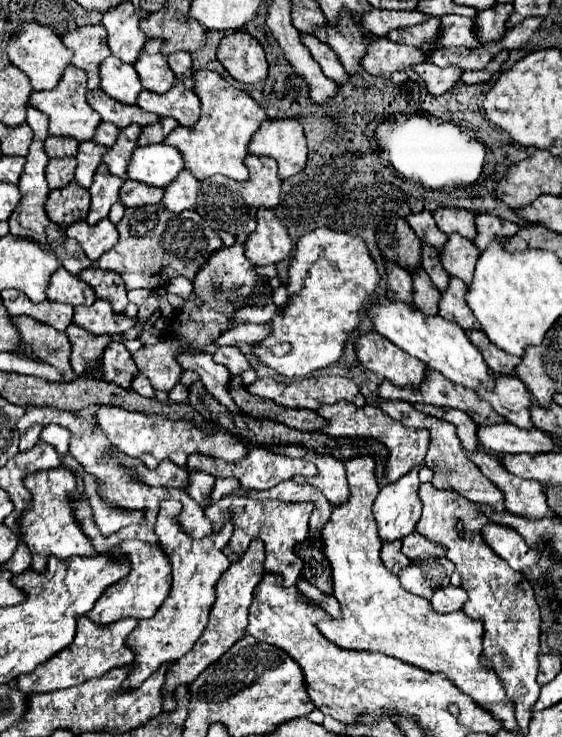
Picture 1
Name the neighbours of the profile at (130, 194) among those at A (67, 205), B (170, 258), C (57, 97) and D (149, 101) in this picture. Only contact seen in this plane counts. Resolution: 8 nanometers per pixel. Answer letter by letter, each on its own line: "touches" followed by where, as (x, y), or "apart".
A: apart
B: touches (143, 204)
C: apart
D: apart

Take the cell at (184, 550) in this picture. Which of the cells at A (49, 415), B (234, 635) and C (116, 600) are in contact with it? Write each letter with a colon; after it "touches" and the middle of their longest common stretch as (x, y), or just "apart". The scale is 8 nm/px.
A: touches (176, 520)
B: touches (208, 616)
C: touches (169, 586)

